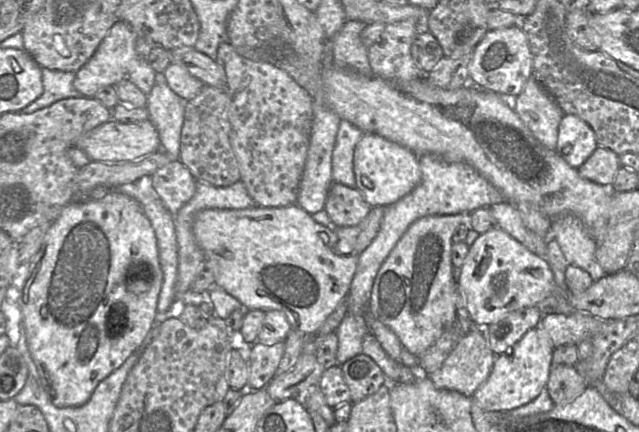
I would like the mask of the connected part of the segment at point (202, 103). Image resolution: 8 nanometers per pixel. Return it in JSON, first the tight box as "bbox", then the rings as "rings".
{"bbox":[179,86,241,187],"rings":[[[203,86],[201,92],[186,103],[179,160],[196,181],[212,186],[227,187],[241,179],[238,160],[230,142],[229,97],[226,91]]]}

